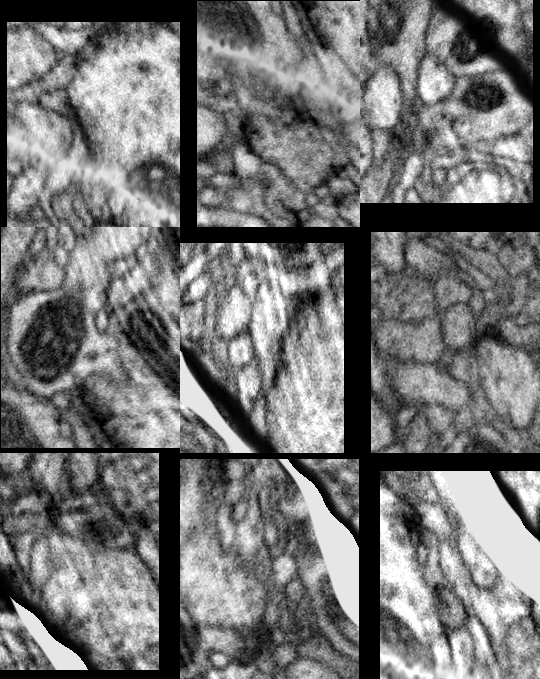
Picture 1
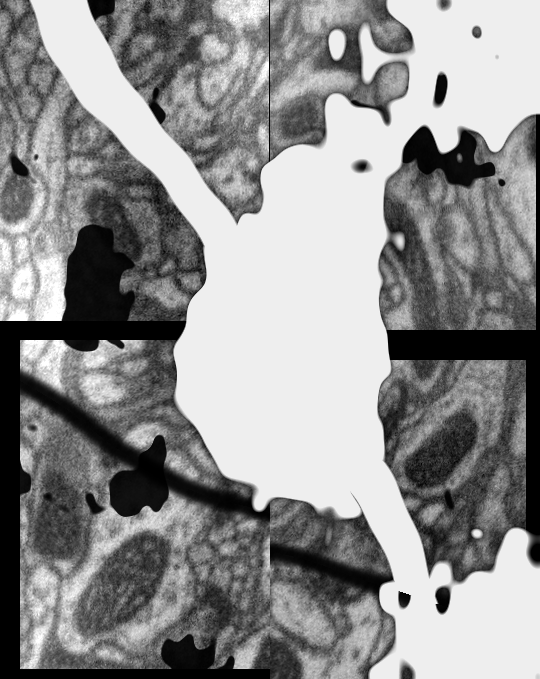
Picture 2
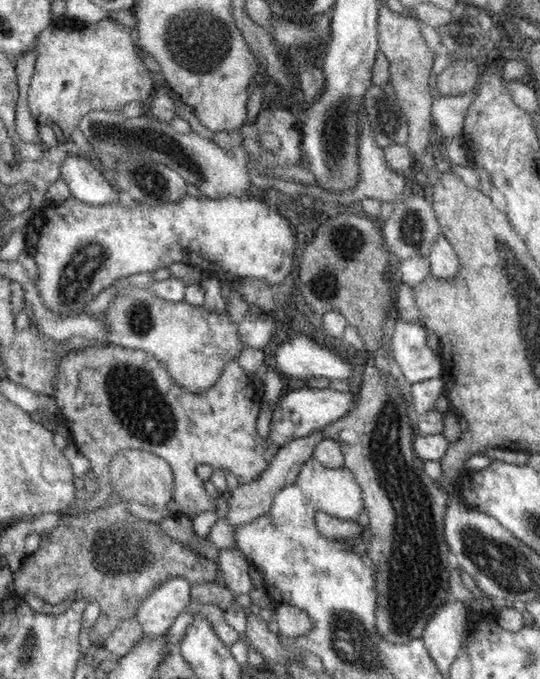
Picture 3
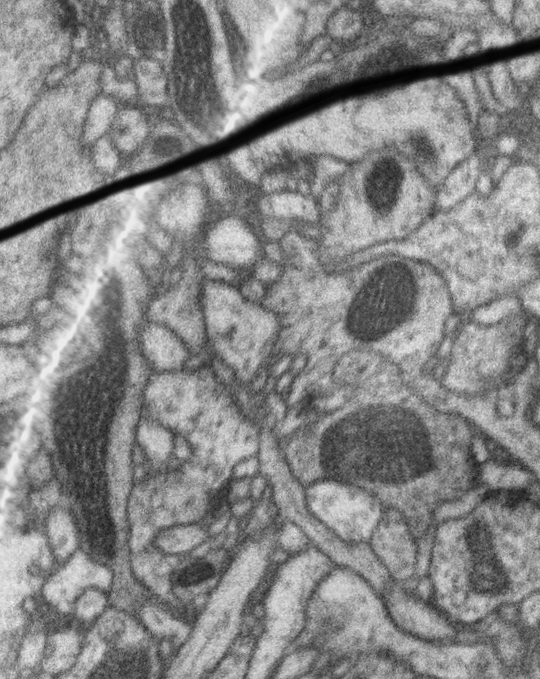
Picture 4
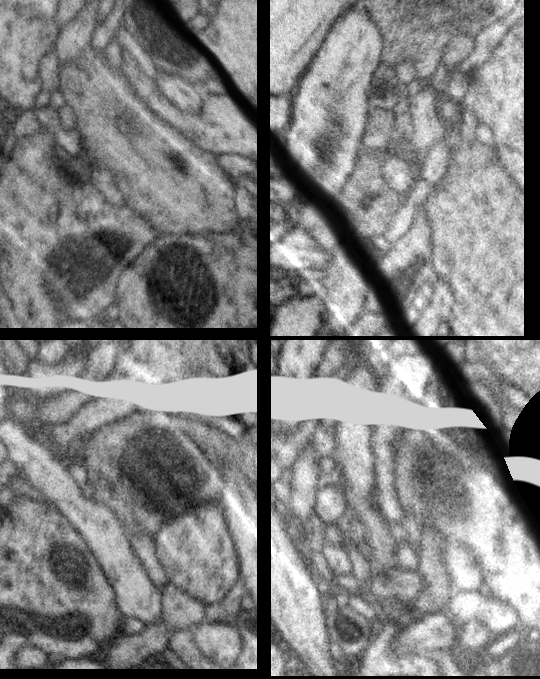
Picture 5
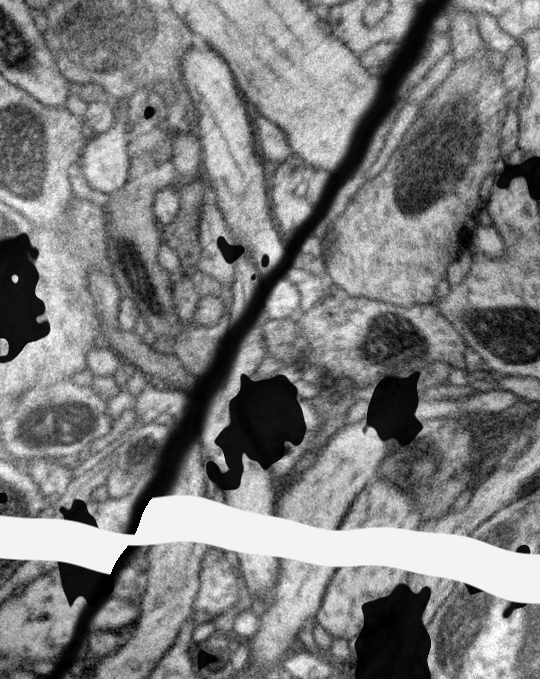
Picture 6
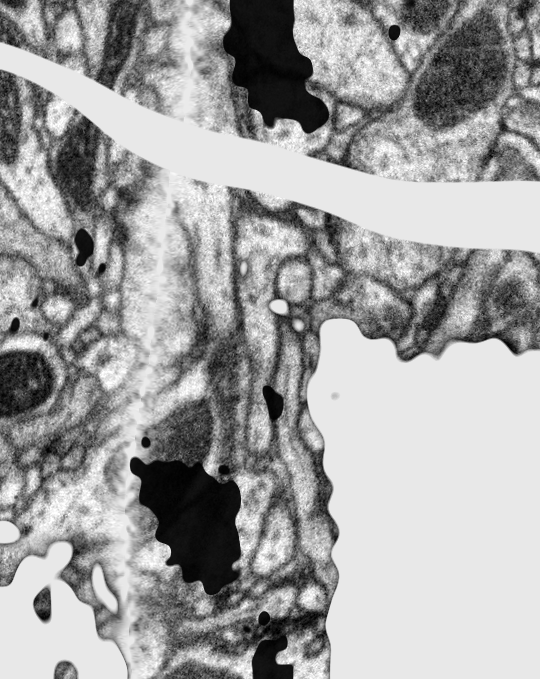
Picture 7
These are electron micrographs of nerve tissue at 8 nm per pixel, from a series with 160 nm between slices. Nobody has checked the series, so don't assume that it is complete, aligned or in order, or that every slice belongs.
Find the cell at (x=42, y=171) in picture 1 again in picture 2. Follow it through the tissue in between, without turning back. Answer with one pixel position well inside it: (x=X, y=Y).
(x=290, y=606)

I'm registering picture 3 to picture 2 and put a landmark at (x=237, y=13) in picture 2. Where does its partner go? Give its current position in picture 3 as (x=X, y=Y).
(x=230, y=79)

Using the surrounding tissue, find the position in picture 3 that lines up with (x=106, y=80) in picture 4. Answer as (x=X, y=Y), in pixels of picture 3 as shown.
(x=425, y=183)

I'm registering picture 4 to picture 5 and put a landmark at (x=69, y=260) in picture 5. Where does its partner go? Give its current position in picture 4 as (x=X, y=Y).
(x=497, y=262)

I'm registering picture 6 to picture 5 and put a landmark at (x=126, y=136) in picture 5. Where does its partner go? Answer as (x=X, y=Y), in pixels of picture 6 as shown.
(x=424, y=202)

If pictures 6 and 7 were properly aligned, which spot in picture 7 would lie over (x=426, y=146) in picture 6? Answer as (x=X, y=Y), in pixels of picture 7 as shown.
(x=442, y=83)

